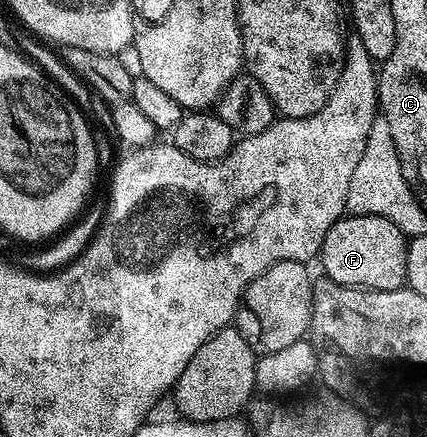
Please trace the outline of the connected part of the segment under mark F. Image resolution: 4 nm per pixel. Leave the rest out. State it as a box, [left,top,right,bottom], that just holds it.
[320,214,408,290]

